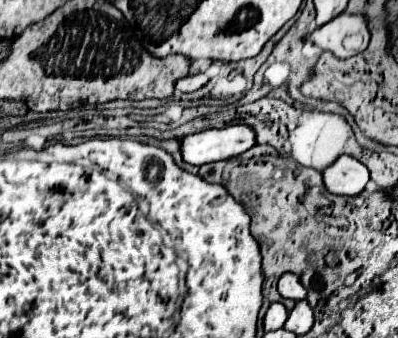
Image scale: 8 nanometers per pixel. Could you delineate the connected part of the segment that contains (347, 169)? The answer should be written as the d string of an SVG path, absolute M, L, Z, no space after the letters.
M340 156L330 168L324 170L324 186L330 194L356 196L370 180L368 168L352 156Z

